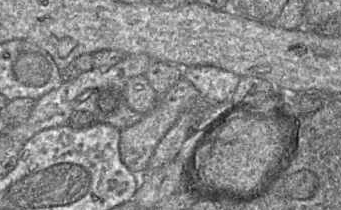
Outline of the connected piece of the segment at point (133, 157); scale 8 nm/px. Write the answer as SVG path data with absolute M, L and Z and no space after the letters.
M184 78L180 79L166 93L159 95L155 106L151 111L143 114L140 121L120 130L119 152L121 161L133 173L145 170L157 144L183 112L199 111L214 104L218 103L207 102L201 97L194 85Z

